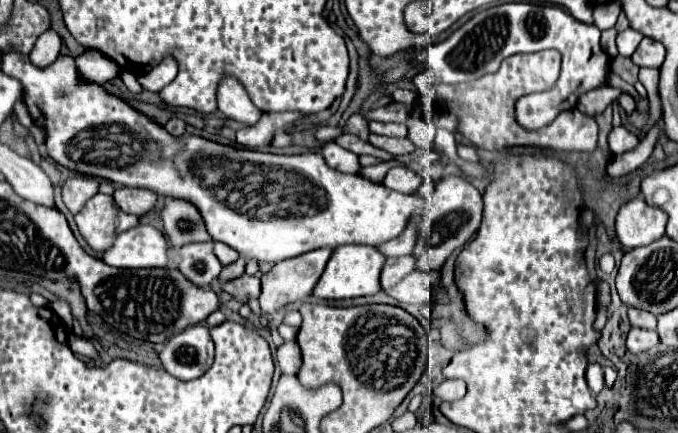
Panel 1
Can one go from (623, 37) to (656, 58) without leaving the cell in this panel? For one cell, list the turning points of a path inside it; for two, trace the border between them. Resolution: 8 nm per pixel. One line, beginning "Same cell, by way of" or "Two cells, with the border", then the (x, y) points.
Two cells, with the border (631, 58), (633, 56), (633, 53), (635, 53), (635, 51), (637, 50), (639, 43), (641, 43), (644, 37)

